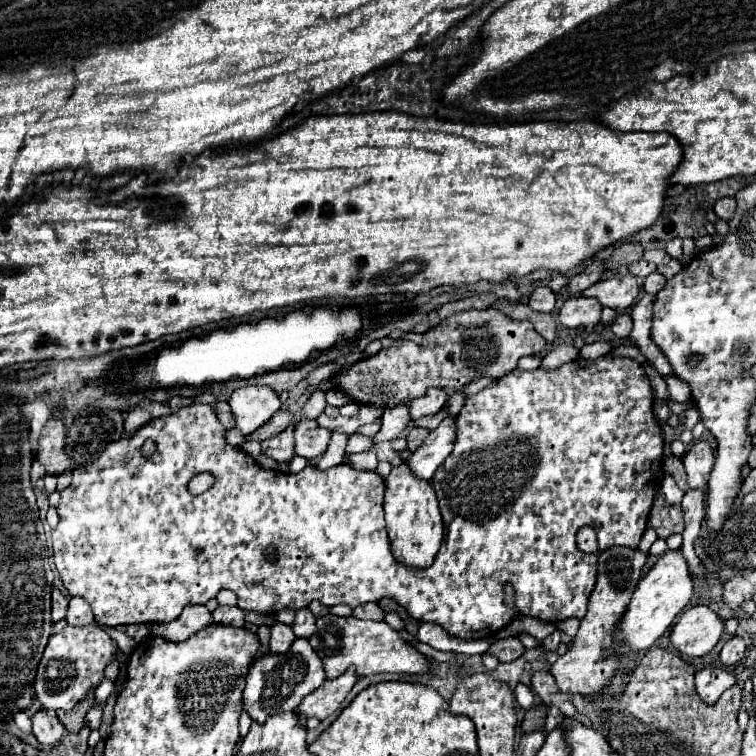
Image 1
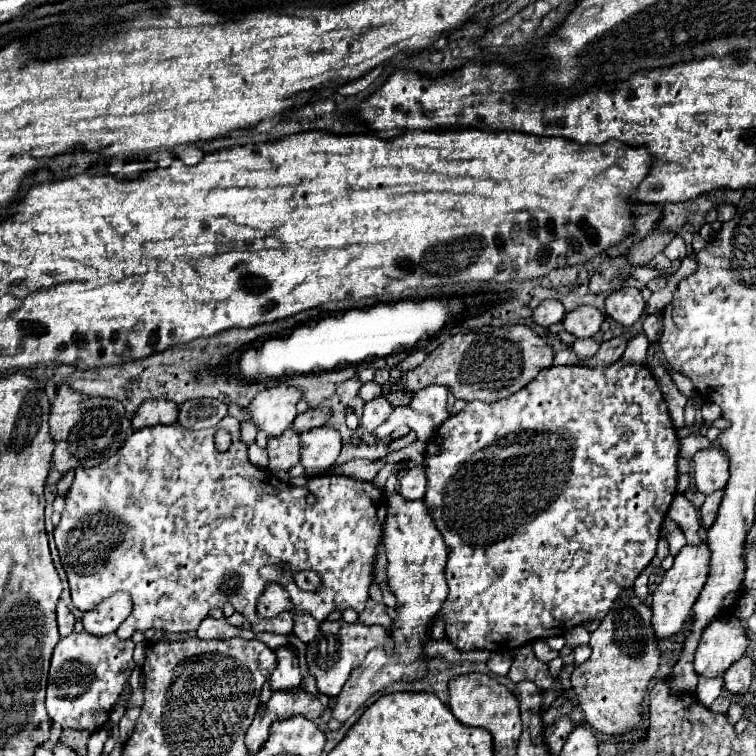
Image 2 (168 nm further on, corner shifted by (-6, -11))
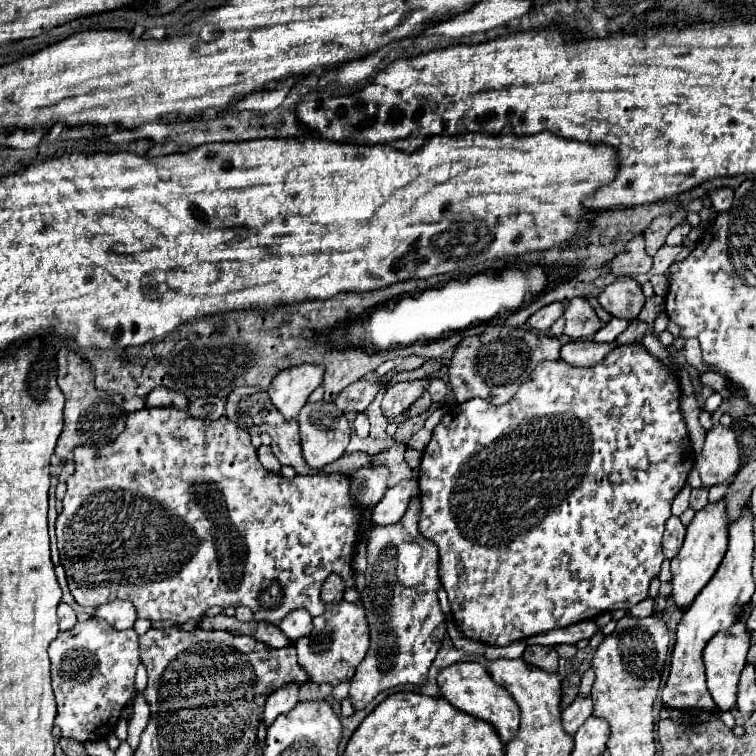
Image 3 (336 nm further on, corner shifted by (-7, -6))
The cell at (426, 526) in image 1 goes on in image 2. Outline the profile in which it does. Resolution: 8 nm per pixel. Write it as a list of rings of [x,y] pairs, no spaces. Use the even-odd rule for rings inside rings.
[[[398,492],[388,498],[388,518],[384,524],[384,548],[388,556],[388,584],[398,598],[398,618],[392,626],[394,654],[368,652],[366,660],[352,670],[342,692],[334,698],[332,718],[346,722],[372,694],[398,680],[416,680],[426,674],[422,654],[422,640],[428,640],[428,624],[442,608],[448,586],[444,580],[444,566],[448,548],[440,530],[436,528],[424,500],[406,500]]]

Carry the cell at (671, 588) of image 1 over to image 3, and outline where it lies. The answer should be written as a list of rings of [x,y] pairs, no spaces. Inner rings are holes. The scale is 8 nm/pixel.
[[[719,499],[717,503],[709,503],[701,511],[695,513],[691,525],[687,527],[685,543],[679,551],[679,555],[671,561],[671,571],[673,571],[673,595],[671,599],[679,607],[691,605],[691,601],[699,595],[699,591],[709,583],[713,573],[717,571],[725,551],[727,551],[727,541],[729,541],[729,517],[725,509],[725,499]]]

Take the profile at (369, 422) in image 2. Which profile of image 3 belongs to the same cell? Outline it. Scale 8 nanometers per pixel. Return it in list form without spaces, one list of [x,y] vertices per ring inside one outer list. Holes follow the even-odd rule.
[[[423,377],[423,379],[415,379],[415,381],[395,383],[393,387],[389,387],[383,395],[383,415],[397,417],[405,409],[409,409],[409,405],[415,403],[423,395],[427,381],[429,381],[429,377]]]

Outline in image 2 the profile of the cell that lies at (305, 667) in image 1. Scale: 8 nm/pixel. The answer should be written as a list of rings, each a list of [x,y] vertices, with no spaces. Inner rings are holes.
[[[304,688],[286,692],[286,690],[274,690],[272,698],[266,706],[260,706],[254,714],[254,720],[246,732],[246,746],[250,754],[256,754],[260,744],[268,738],[270,726],[276,720],[286,720],[290,716],[302,714],[308,720],[318,720],[320,714],[328,708],[330,698],[322,692],[308,694]]]

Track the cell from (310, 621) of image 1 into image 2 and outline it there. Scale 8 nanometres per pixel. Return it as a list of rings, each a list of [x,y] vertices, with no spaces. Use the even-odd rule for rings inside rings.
[[[296,616],[296,628],[294,628],[294,634],[304,642],[312,642],[320,632],[320,622],[314,620],[312,616]]]

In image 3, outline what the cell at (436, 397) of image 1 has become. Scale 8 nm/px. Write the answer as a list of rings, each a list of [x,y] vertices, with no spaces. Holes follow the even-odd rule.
[[[431,379],[431,385],[429,385],[429,395],[433,399],[433,403],[441,403],[447,395],[447,385],[441,381],[441,379]]]

